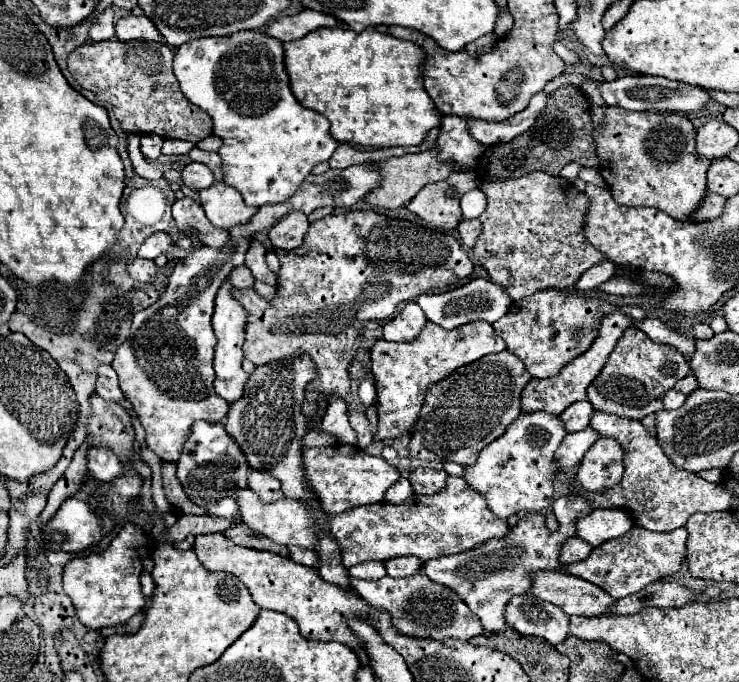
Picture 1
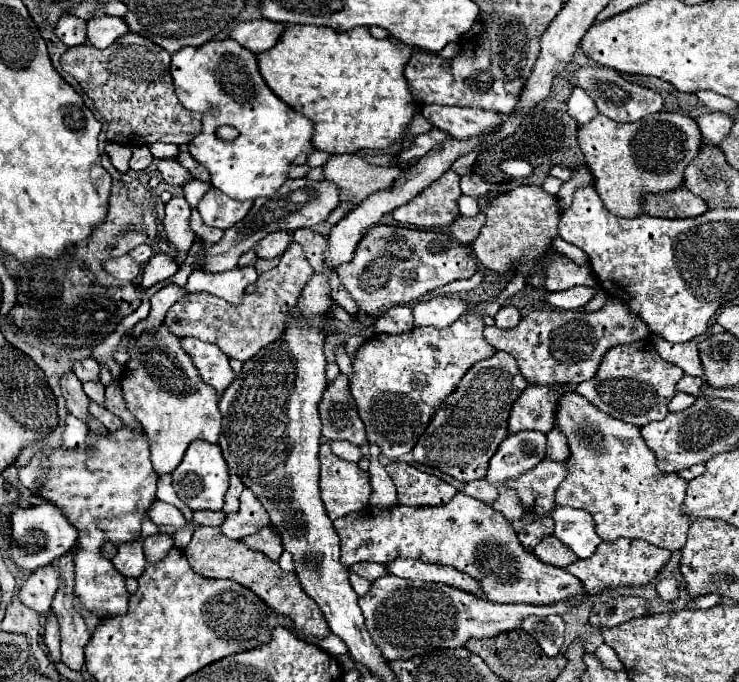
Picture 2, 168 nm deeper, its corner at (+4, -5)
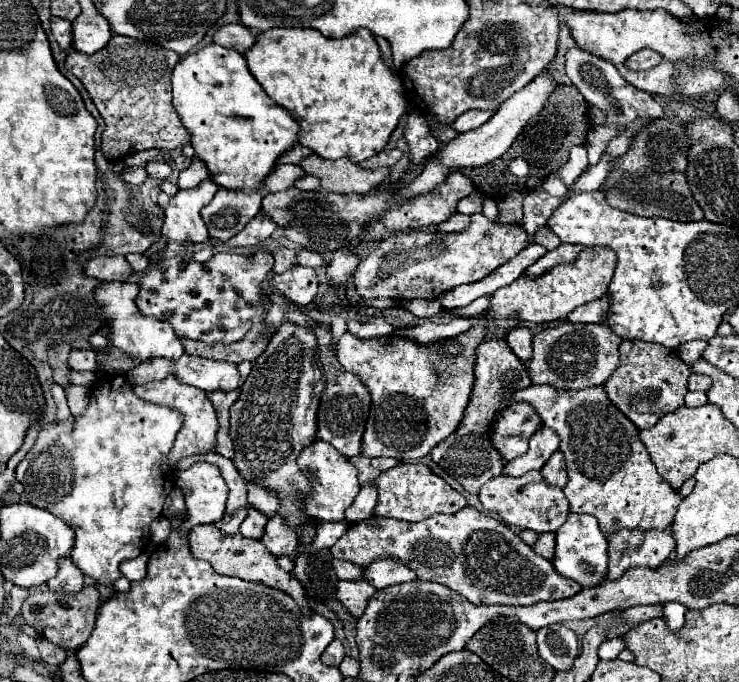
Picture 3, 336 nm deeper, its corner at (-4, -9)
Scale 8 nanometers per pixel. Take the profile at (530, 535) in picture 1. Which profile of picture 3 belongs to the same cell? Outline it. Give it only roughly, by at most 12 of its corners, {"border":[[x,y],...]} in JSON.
{"border":[[392,558],[368,566],[378,590],[418,580],[416,572]]}

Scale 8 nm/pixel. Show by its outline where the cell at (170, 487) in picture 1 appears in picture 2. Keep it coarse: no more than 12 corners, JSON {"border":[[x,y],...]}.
{"border":[[194,512],[196,526],[220,526],[224,512]]}

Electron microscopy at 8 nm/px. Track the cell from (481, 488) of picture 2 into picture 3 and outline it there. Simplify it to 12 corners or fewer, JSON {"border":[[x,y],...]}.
{"border":[[540,470],[496,476],[478,498],[508,526],[556,532],[562,488]]}

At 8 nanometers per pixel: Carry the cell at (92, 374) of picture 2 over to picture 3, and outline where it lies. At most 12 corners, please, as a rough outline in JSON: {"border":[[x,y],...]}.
{"border":[[72,350],[72,370],[96,372],[94,350]]}

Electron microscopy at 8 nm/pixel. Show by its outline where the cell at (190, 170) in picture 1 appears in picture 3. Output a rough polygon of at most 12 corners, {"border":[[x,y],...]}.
{"border":[[164,160],[148,162],[150,178],[166,180],[172,174]]}

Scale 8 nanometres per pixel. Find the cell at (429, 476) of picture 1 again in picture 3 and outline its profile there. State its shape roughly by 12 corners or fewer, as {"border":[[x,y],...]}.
{"border":[[424,464],[376,478],[374,514],[420,522],[466,498]]}

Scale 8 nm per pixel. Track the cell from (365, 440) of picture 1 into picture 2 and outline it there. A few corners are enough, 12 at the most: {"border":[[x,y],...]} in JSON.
{"border":[[346,374],[328,384],[318,404],[322,436],[366,444],[364,422]]}

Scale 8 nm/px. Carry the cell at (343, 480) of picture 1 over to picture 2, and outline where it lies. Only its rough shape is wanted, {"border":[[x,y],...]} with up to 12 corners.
{"border":[[320,444],[320,496],[330,520],[362,510],[368,472]]}

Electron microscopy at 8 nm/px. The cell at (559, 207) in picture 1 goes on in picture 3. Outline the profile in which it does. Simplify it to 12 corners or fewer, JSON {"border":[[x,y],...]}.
{"border":[[526,326],[508,330],[504,340],[522,362],[532,354]]}

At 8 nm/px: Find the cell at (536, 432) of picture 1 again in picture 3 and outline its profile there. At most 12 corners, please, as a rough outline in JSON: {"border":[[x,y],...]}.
{"border":[[550,428],[530,438],[528,452],[506,462],[504,474],[540,470],[560,438]]}

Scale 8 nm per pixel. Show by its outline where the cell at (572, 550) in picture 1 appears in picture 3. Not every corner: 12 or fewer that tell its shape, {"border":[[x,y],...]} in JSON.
{"border":[[540,534],[532,546],[536,554],[554,560],[556,534]]}

